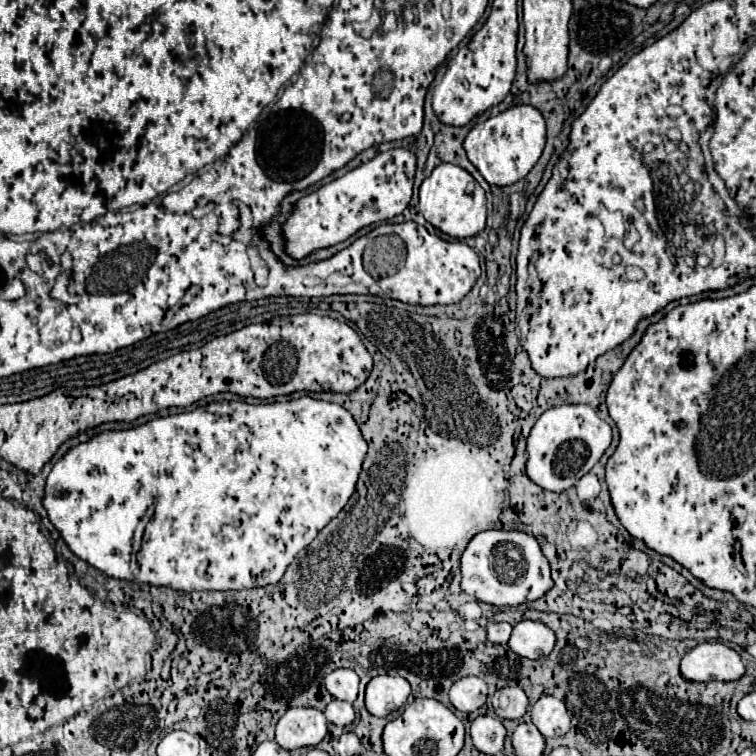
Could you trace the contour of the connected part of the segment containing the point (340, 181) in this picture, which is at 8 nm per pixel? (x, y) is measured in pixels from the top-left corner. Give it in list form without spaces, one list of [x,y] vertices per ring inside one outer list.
[[[395,148],[376,154],[370,162],[306,194],[294,204],[290,218],[282,224],[284,252],[294,260],[302,260],[314,250],[348,240],[370,224],[380,224],[402,214],[412,198],[416,166],[416,156],[411,151]]]

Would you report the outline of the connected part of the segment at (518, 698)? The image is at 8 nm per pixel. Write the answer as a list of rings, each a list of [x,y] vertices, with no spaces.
[[[500,688],[492,696],[492,704],[494,704],[494,712],[500,718],[516,720],[526,714],[528,698],[522,688]]]

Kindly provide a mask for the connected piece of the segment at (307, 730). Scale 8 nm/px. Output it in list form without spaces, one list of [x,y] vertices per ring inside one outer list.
[[[290,708],[276,724],[276,742],[284,750],[314,748],[326,734],[326,716],[314,708]]]

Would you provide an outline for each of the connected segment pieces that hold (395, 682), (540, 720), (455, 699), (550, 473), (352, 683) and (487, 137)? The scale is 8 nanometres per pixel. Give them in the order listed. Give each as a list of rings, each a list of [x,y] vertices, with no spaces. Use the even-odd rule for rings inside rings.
[[[376,676],[366,686],[366,710],[372,716],[388,716],[400,710],[410,696],[410,682],[402,676]]]
[[[542,696],[532,706],[532,722],[536,728],[548,736],[562,736],[570,730],[570,716],[562,700],[554,696]]]
[[[466,676],[450,688],[450,702],[460,712],[474,712],[486,702],[486,682],[476,676]]]
[[[566,404],[546,410],[534,424],[528,436],[528,464],[530,480],[550,492],[564,492],[574,486],[592,466],[602,458],[612,442],[612,428],[586,404]]]
[[[340,668],[340,670],[334,670],[330,672],[326,678],[324,678],[324,686],[326,690],[338,698],[338,700],[346,700],[346,702],[354,702],[356,696],[358,696],[358,684],[360,684],[360,678],[354,670],[350,668]]]
[[[518,104],[500,112],[498,116],[490,116],[488,120],[476,124],[466,136],[464,150],[490,186],[510,186],[522,180],[534,168],[538,158],[542,156],[544,144],[546,122],[542,114],[534,106]]]

